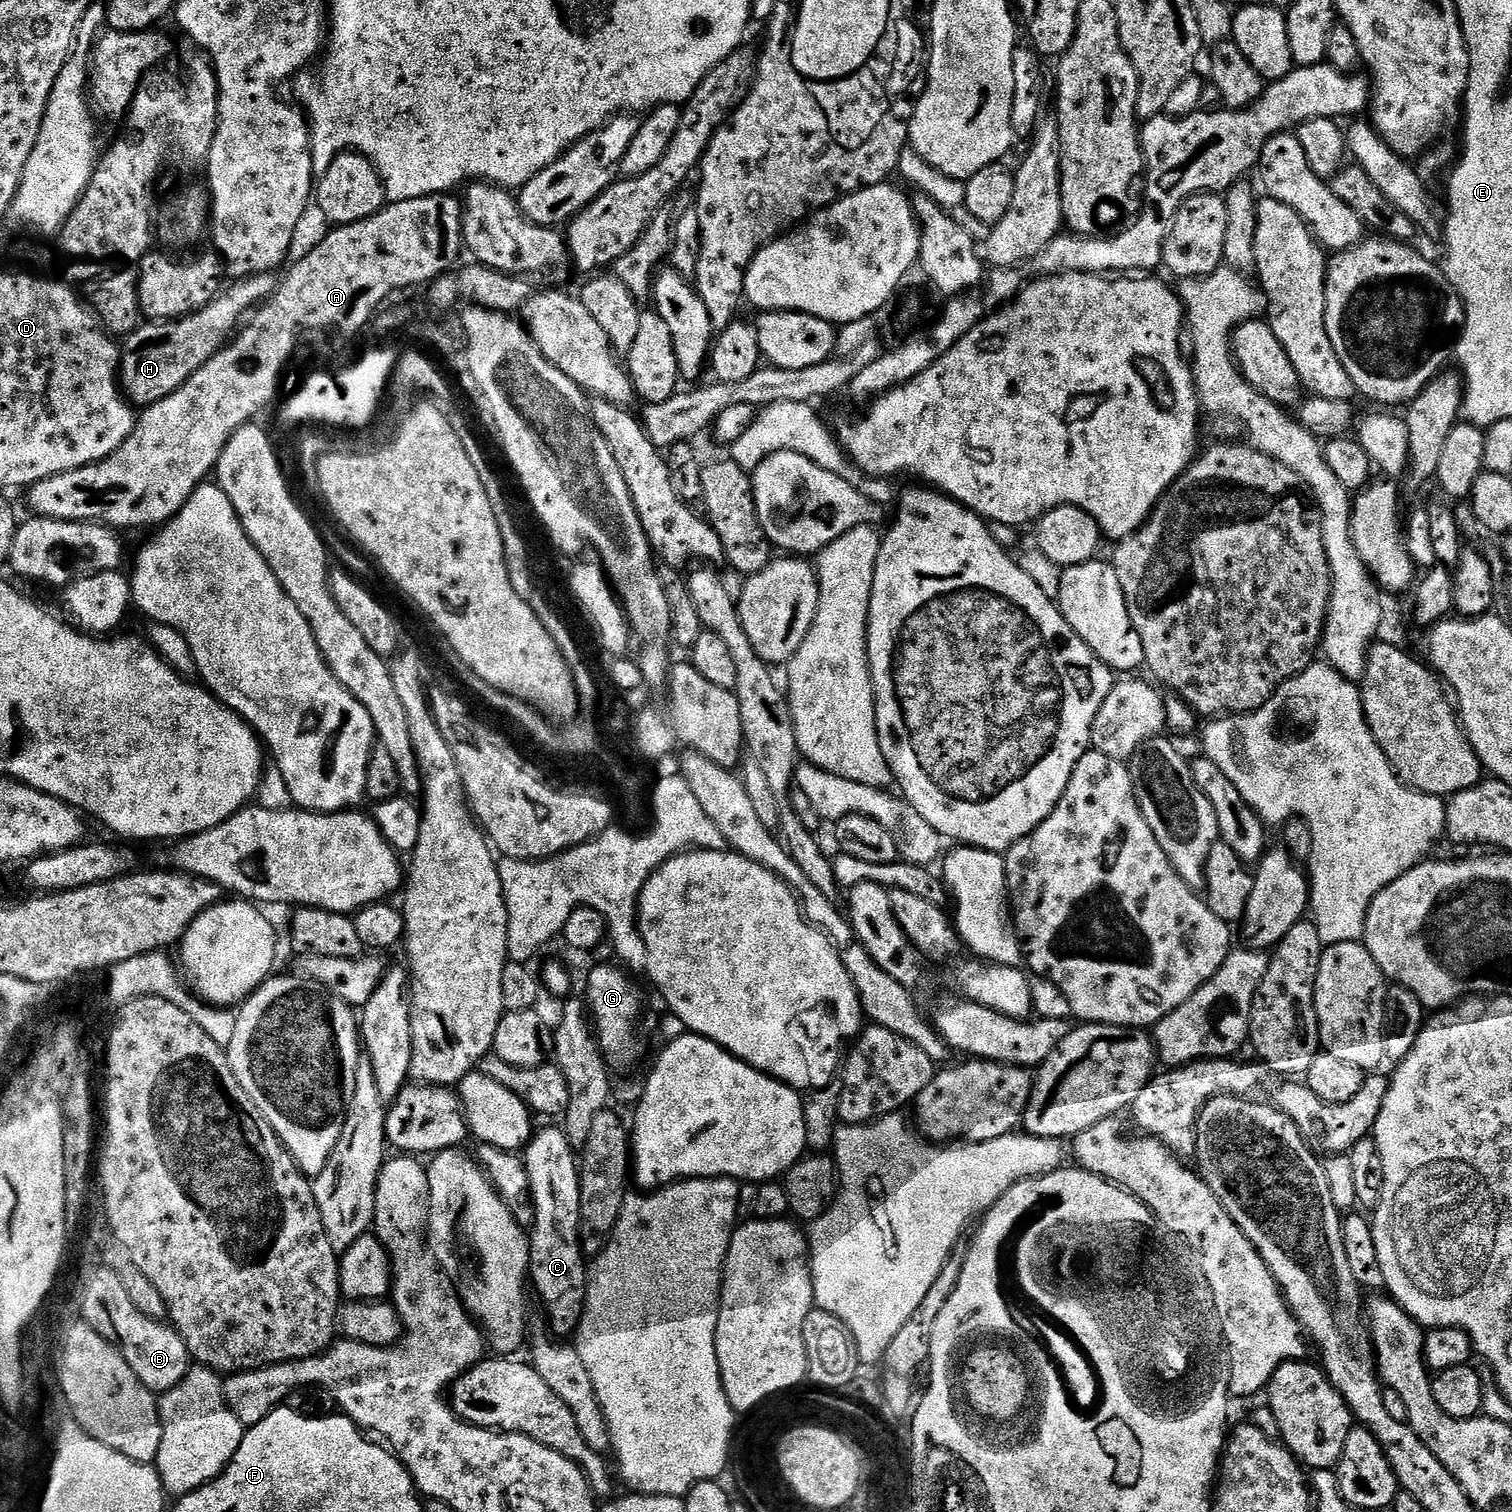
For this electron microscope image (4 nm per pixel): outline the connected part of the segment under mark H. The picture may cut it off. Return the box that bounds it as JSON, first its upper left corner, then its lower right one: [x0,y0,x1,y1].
[118,272,278,406]

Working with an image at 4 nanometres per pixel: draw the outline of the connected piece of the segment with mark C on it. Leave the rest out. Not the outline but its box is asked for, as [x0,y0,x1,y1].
[522,1127,588,1338]

